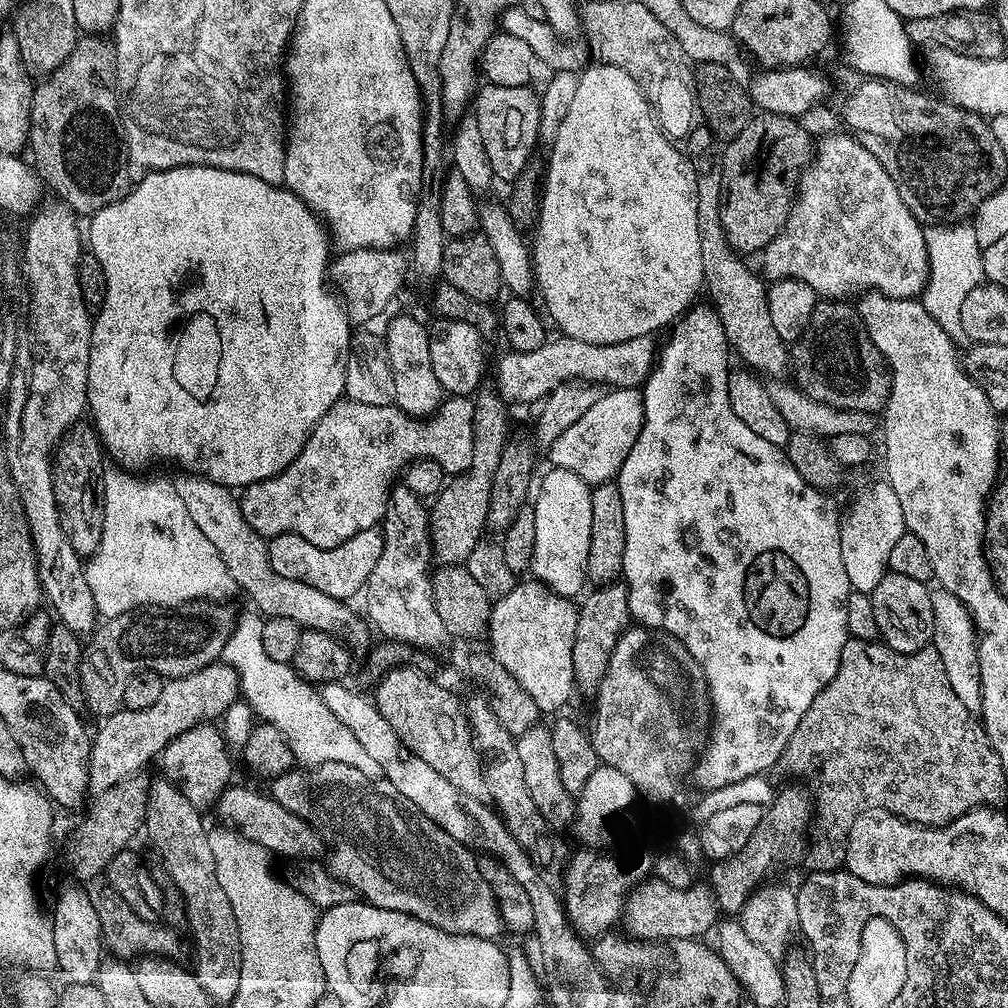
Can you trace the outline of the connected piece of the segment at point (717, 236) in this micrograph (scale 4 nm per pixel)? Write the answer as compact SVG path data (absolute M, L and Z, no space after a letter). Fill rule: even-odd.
M701 175L698 186L698 243L702 245L702 274L706 285L706 296L720 315L729 349L745 360L753 373L764 378L780 378L790 368L790 348L778 338L774 322L770 322L770 308L766 295L766 284L759 275L748 269L749 262L736 252L726 240L726 232L719 220L720 178L719 175Z

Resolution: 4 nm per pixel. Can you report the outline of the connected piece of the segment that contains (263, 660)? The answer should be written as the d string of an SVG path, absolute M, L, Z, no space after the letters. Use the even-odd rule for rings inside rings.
M255 610L247 611L241 616L239 613L235 617L232 631L228 633L228 640L224 643L222 660L238 674L239 695L251 704L253 713L263 723L273 724L280 729L282 735L287 736L293 761L297 765L315 766L326 762L338 762L345 768L353 768L373 778L379 777L378 762L374 762L374 758L370 758L370 754L366 754L366 750L362 750L362 746L358 743L358 738L354 738L353 732L347 726L342 726L342 722L338 722L338 718L334 718L334 714L330 714L330 710L326 710L326 702L322 702L319 691L307 680L302 679L291 664L274 662L274 658L270 658L270 654L266 654L266 650L262 646L262 626L265 617Z

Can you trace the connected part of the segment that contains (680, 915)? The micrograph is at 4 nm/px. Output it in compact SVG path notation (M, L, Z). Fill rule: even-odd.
M655 878L642 884L629 891L622 905L622 925L629 937L645 942L675 942L704 938L707 932L709 935L715 929L718 923L716 904L706 889L699 886L675 888Z

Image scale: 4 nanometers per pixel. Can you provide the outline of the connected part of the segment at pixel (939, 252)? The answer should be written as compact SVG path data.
M957 222L929 227L924 237L928 251L928 284L923 290L922 302L930 318L934 318L934 322L938 322L946 334L950 334L957 346L967 345L968 335L966 330L962 330L962 302L966 302L974 286L986 280L984 250L978 242L978 234L971 223Z

